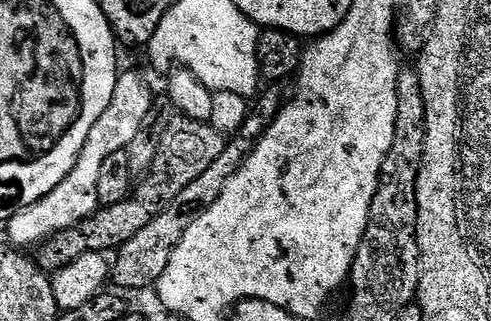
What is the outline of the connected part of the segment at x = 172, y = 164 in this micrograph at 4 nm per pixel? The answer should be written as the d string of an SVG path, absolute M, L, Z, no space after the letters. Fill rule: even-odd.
M178 115L171 125L167 125L167 133L159 145L159 153L152 159L151 169L134 186L129 198L119 201L119 205L101 207L93 214L93 218L84 219L71 229L63 229L46 239L36 248L37 266L46 273L52 273L63 269L63 265L71 265L71 261L83 257L83 253L116 252L118 247L131 241L131 237L135 237L143 225L159 217L159 213L163 213L163 209L167 209L167 205L171 205L171 201L175 201L175 197L179 197L179 193L183 193L183 189L187 189L195 177L200 177L215 162L215 157L223 153L226 142L226 136L221 135L212 123Z

